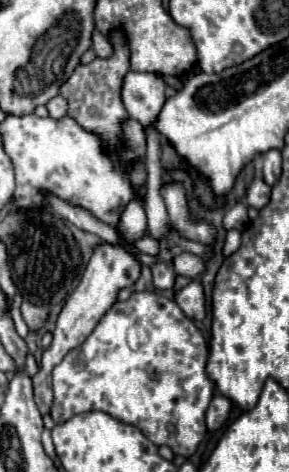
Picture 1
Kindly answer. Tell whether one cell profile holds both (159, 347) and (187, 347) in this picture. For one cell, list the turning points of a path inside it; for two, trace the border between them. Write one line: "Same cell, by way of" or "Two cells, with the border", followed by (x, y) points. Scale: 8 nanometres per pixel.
Same cell, by way of (165, 334)

